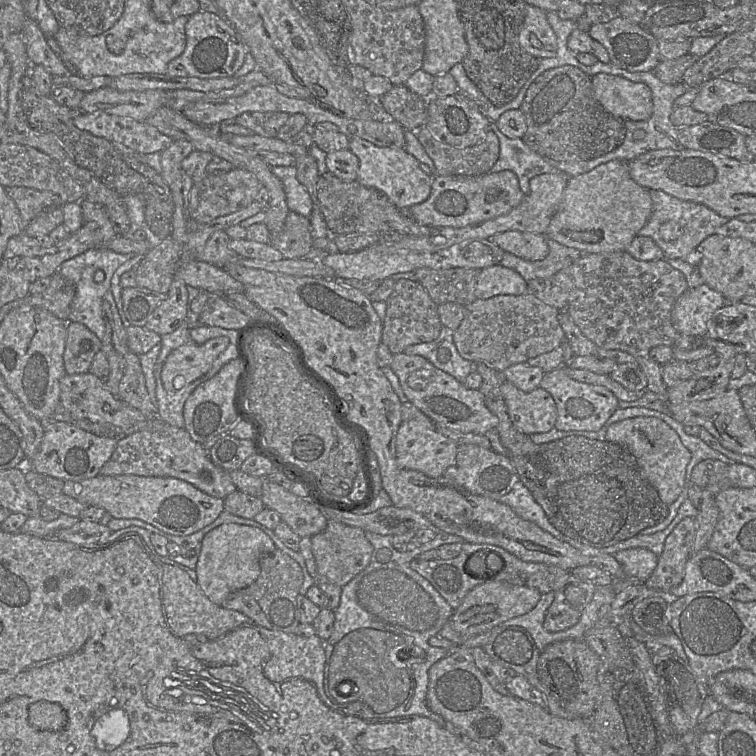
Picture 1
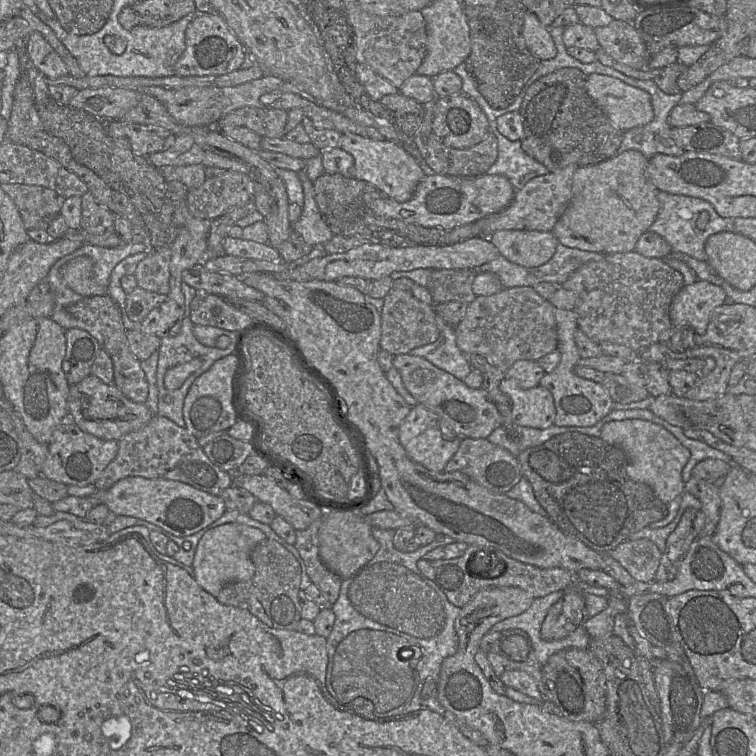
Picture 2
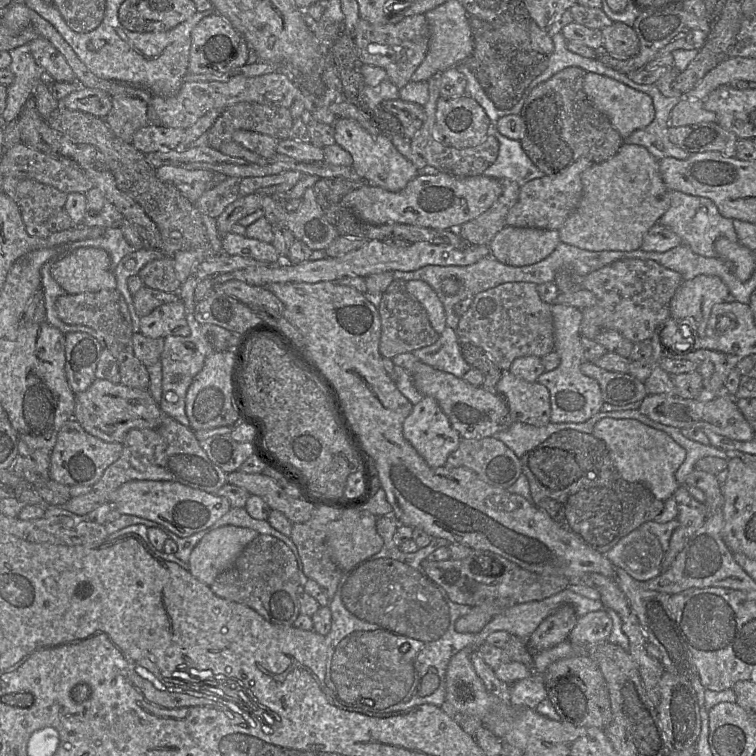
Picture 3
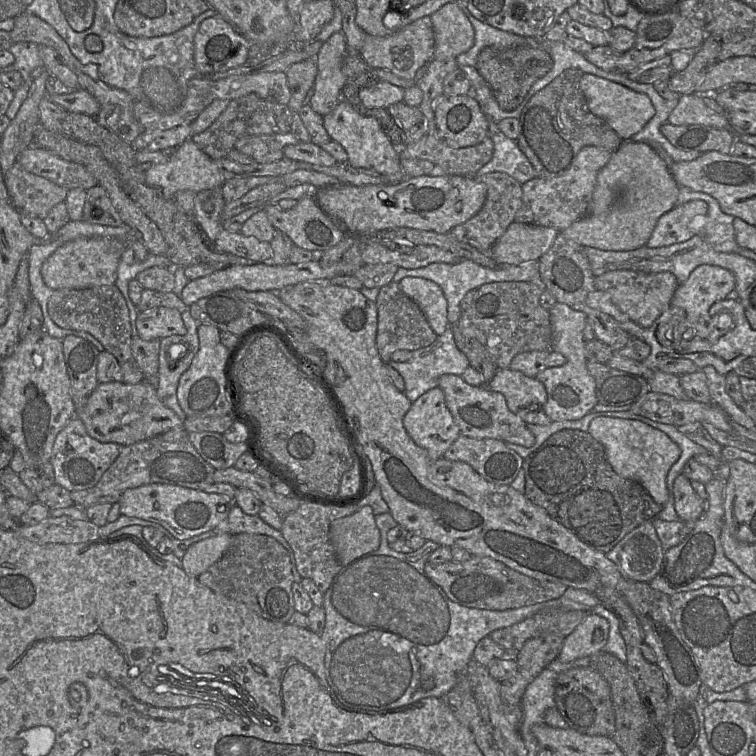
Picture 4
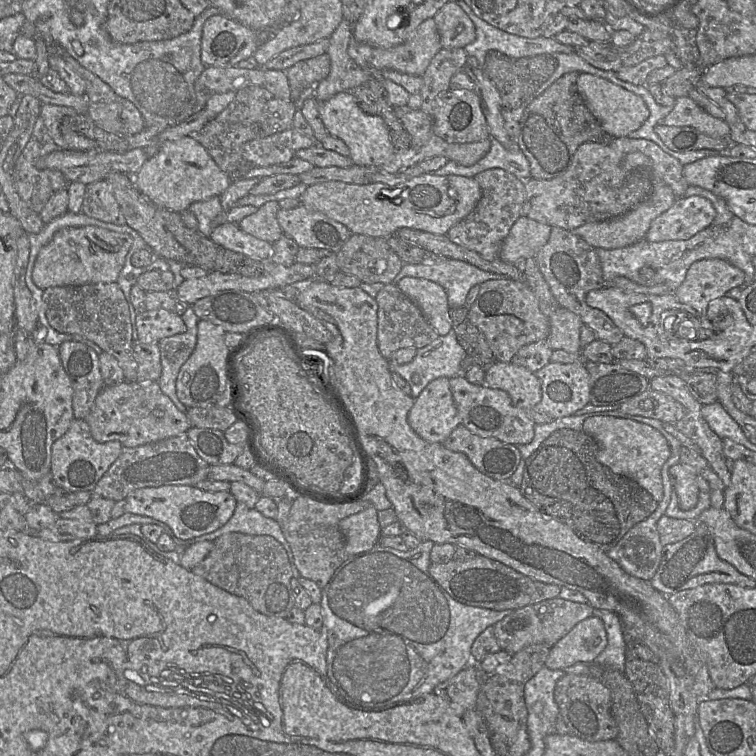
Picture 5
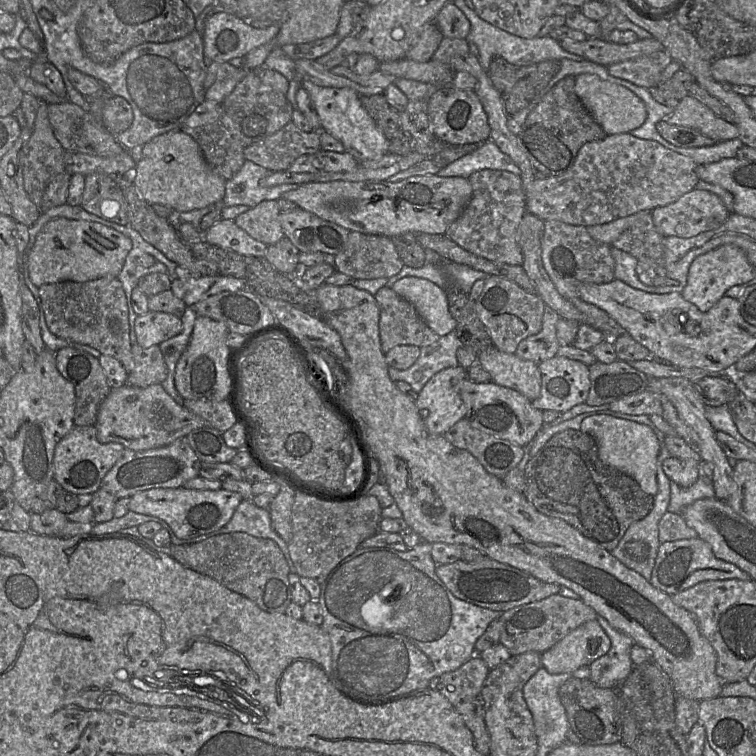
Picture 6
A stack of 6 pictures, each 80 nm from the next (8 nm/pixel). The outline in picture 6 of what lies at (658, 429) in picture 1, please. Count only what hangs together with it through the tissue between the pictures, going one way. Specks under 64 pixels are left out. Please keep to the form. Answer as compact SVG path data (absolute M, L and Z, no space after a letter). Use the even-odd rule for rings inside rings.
M592 415L582 421L580 431L595 439L602 462L633 478L646 493L653 497L657 494L657 458L660 444L650 427L609 415Z

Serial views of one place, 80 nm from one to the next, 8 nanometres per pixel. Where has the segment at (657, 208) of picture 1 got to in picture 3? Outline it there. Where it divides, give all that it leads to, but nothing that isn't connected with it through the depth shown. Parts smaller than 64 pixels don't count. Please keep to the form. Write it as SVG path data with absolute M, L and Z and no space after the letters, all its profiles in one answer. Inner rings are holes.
M669 191L670 207L669 209L660 217L658 223L664 225L665 227L676 233L682 240L682 244L687 245L694 253L704 256L704 257L717 257L717 253L714 250L713 243L718 237L726 237L732 242L738 242L738 236L735 232L733 226L733 220L730 218L723 217L716 205L712 200L706 197L689 195L680 191ZM701 208L707 208L707 219L705 222L699 222L696 225L694 220L697 211Z

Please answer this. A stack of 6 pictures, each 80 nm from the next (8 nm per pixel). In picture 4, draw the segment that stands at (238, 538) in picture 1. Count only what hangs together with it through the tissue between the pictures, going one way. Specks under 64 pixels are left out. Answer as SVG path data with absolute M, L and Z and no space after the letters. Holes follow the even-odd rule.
M222 533L190 545L181 559L182 569L192 577L199 577L223 556L231 537L229 533Z

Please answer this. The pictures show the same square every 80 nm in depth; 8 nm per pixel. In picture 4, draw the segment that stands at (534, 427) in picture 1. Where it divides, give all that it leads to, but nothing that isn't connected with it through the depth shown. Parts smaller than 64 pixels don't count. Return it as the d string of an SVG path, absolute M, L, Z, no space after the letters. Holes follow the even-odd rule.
M499 368L485 386L503 394L509 410L526 424L548 425L552 422L544 412L546 388L536 377L528 377L511 368Z

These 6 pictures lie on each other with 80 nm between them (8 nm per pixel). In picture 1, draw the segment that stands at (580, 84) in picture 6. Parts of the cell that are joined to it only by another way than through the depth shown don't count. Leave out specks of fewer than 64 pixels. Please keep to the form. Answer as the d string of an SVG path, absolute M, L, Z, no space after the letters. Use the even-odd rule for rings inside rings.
M606 73L592 76L591 84L595 99L614 117L644 121L652 115L652 95L645 84Z

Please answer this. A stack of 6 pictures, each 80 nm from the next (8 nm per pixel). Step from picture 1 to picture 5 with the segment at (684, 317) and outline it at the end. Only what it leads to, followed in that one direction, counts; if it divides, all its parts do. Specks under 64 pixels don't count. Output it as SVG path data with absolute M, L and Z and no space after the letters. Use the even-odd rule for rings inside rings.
M718 258L702 259L694 262L690 266L684 281L677 288L674 294L679 302L687 304L697 311L696 317L686 318L694 322L697 340L710 338L719 331L716 330L716 328L713 328L711 321L707 318L709 303L712 300L725 296L732 288L738 286L744 287L744 285L746 285L745 273L726 260Z

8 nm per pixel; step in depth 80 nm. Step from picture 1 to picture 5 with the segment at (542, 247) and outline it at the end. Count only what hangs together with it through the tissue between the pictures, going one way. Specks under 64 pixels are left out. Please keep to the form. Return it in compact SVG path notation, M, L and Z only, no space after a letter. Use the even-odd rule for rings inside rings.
M520 216L511 227L500 249L500 259L511 264L523 263L537 255L548 242L552 226Z

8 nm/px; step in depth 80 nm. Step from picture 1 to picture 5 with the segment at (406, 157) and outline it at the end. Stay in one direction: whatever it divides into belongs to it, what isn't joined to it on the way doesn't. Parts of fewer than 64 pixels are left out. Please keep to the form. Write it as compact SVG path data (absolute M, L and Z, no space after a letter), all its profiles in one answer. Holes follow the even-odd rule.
M342 91L325 102L318 102L318 111L329 135L342 140L348 147L354 165L381 167L394 154L383 119L363 112L351 92Z

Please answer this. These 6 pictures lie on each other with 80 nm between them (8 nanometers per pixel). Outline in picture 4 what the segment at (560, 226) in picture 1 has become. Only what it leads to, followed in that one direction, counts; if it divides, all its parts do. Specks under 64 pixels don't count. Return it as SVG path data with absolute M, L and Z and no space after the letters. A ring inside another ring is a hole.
M623 141L597 175L589 213L561 232L584 247L612 251L640 248L658 219L676 206L679 189L669 166L654 149L643 142Z

